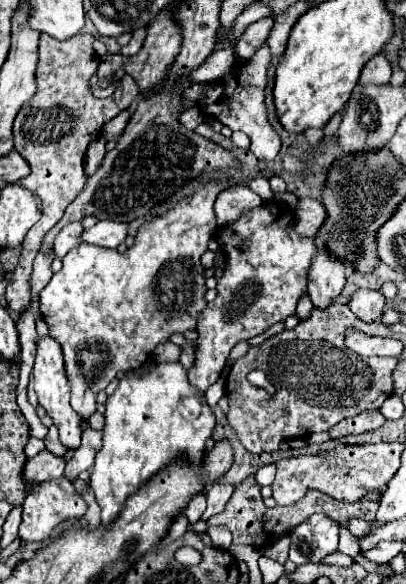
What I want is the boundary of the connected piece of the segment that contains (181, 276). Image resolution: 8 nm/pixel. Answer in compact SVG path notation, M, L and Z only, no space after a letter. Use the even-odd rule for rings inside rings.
M204 185L198 191L174 205L164 215L144 223L136 235L134 247L118 253L116 249L106 249L98 245L82 243L70 249L62 259L62 269L52 275L50 283L40 293L40 313L48 325L50 335L62 345L66 375L72 385L72 409L90 419L96 413L96 397L106 385L122 371L132 371L140 367L154 349L168 341L174 333L186 333L196 329L198 317L208 305L206 295L206 269L200 261L202 253L208 249L208 241L216 231L214 201L226 185Z

